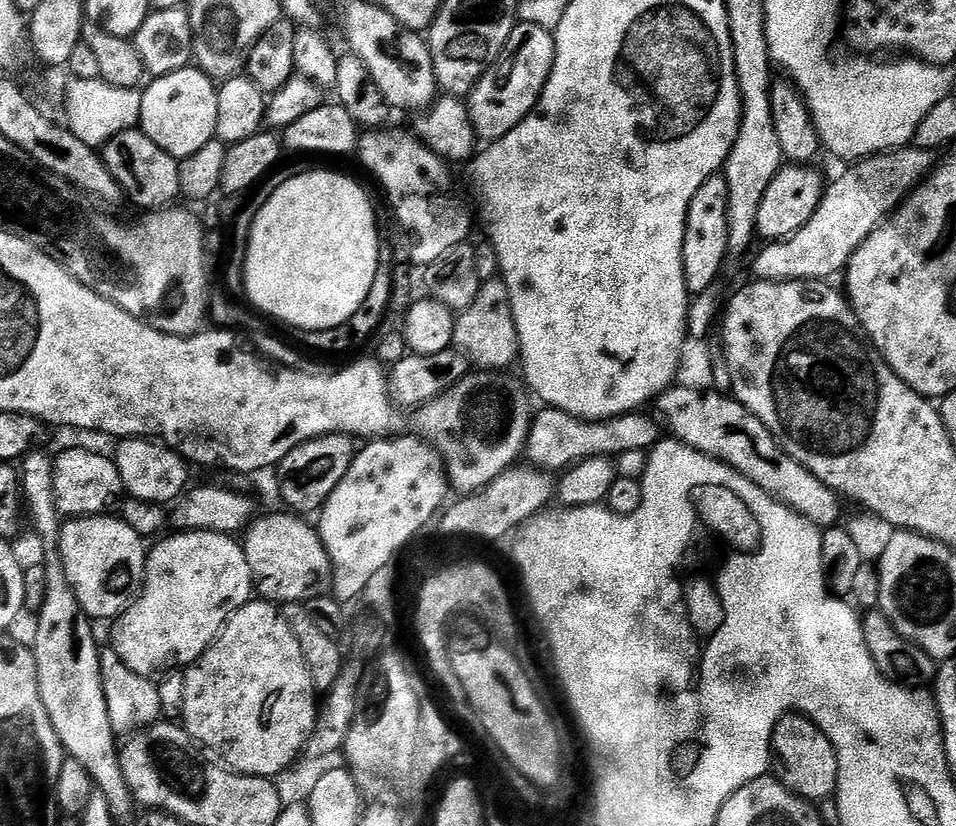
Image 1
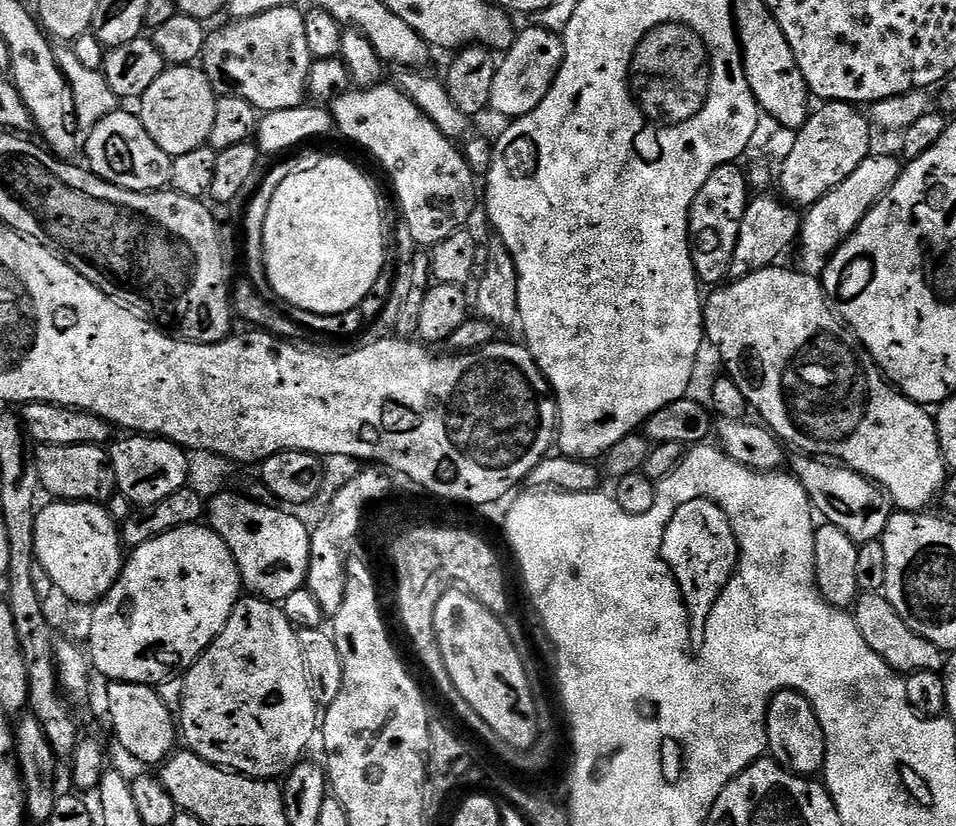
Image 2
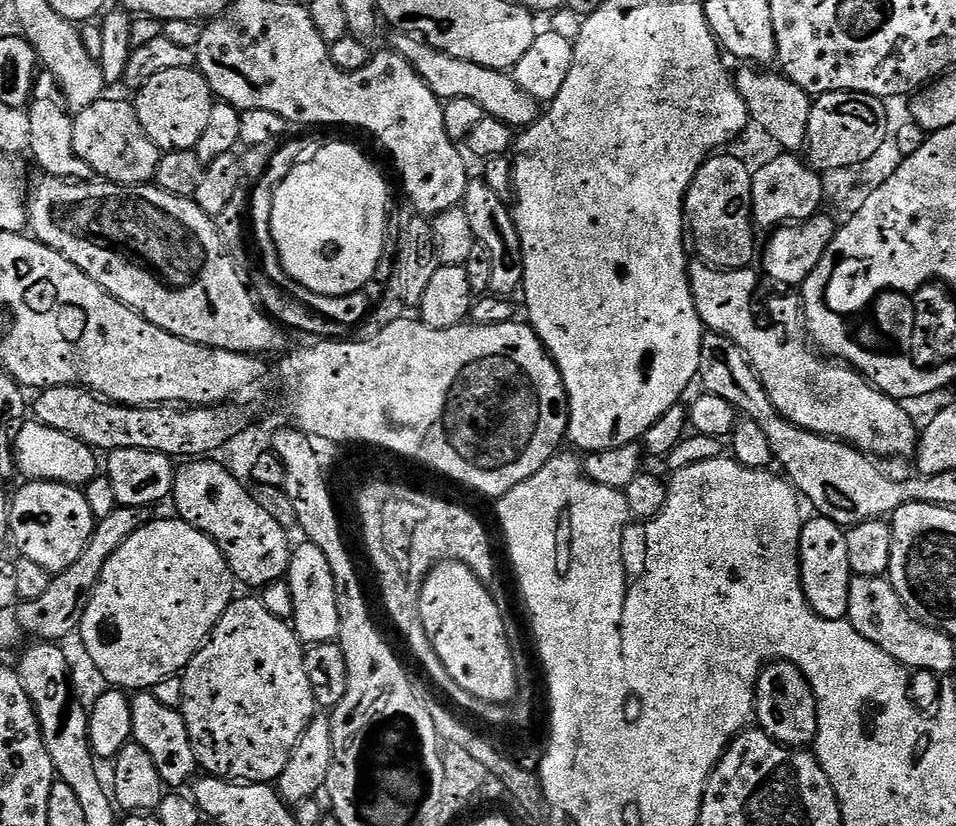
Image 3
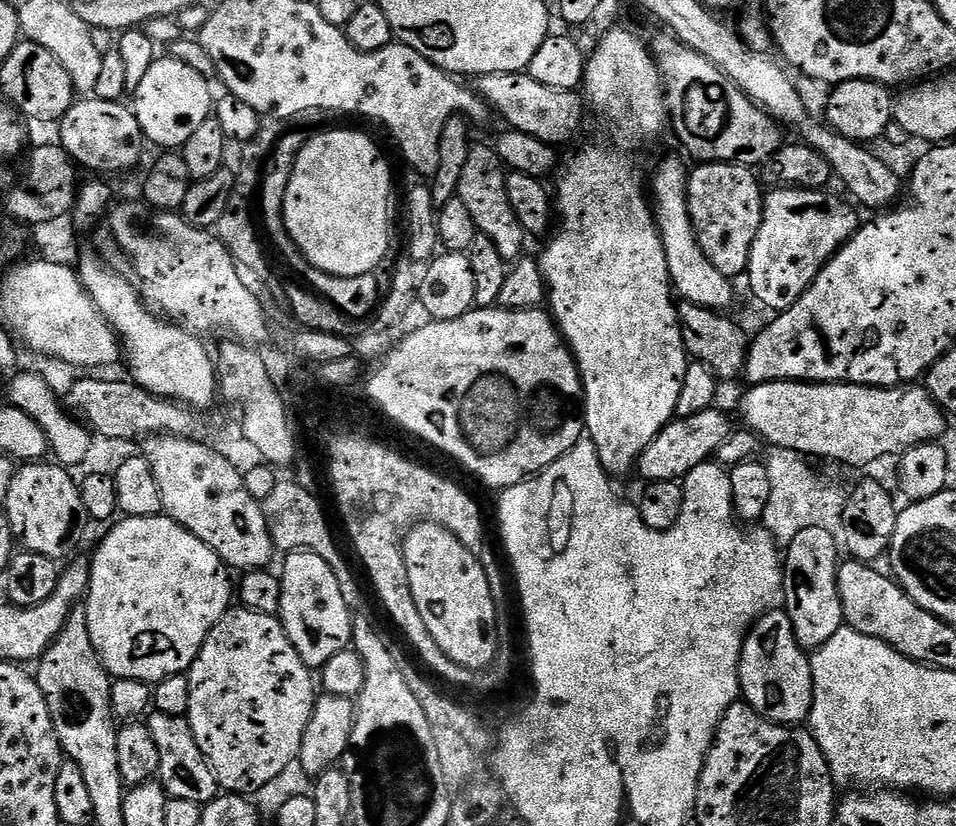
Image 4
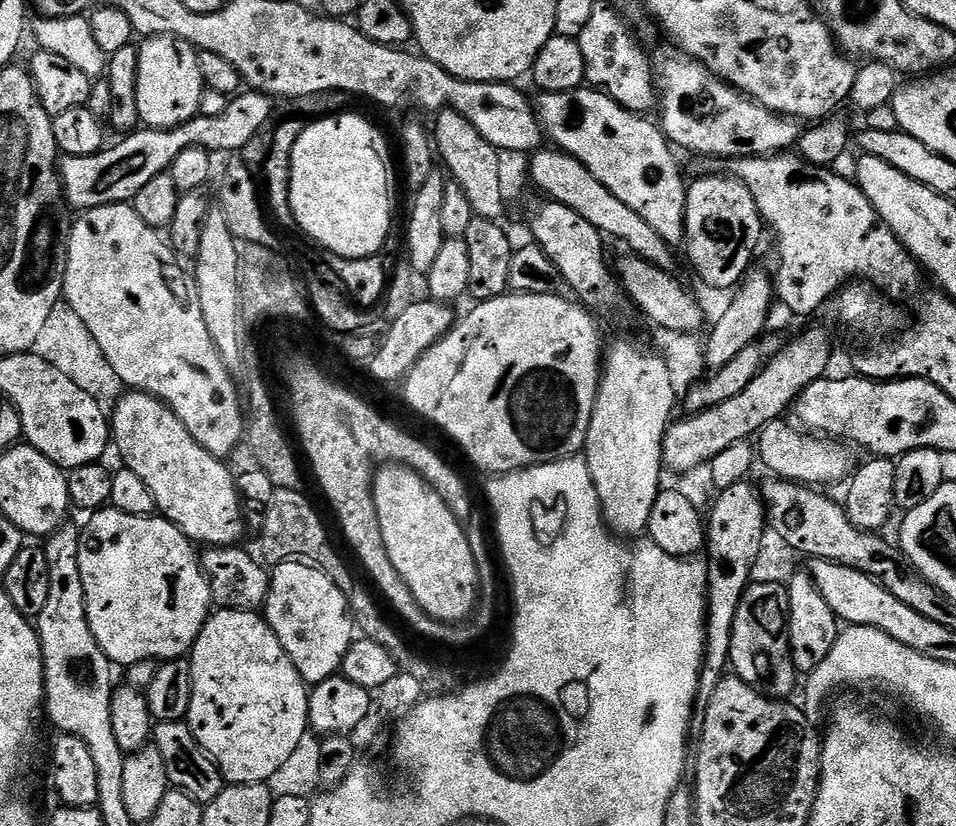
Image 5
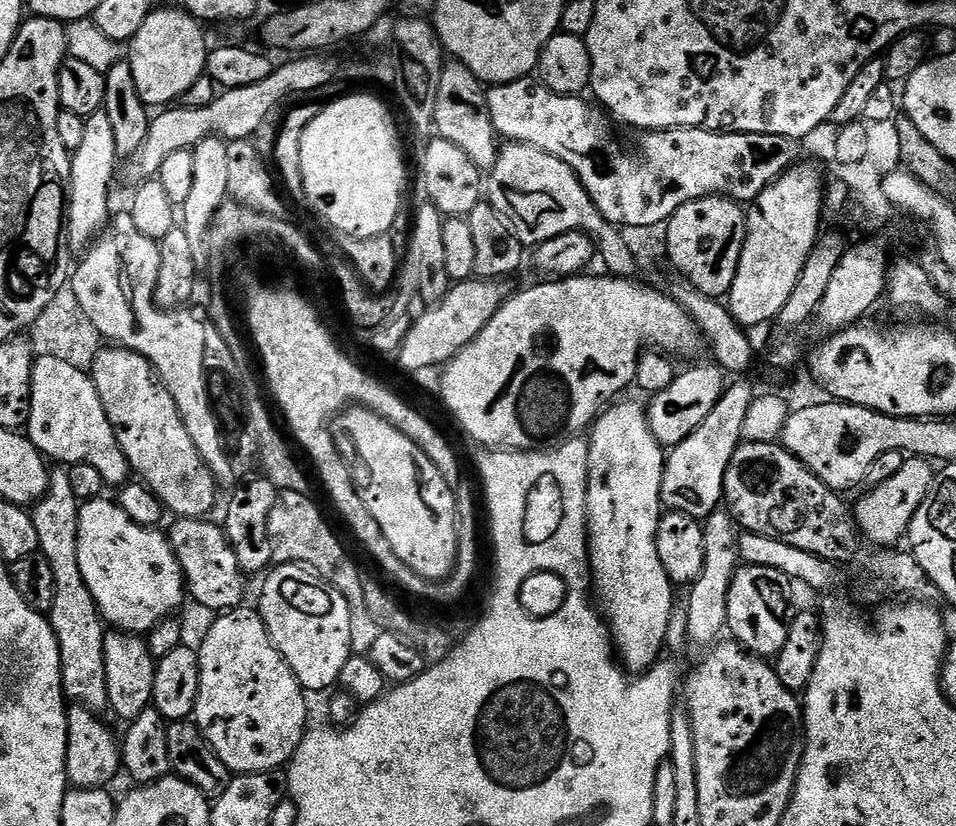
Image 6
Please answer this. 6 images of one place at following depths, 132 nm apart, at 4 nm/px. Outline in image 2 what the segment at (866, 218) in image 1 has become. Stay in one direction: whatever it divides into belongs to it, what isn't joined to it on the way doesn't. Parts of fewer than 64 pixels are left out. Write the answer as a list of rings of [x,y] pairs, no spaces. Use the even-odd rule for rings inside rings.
[[[870,154],[865,160],[858,162],[858,170],[854,170],[854,174],[846,178],[846,182],[831,188],[817,204],[803,213],[799,243],[804,244],[806,251],[821,258],[831,256],[842,241],[852,235],[870,209],[887,194],[890,186],[894,186],[902,171],[901,161],[896,161],[892,156],[876,155]]]

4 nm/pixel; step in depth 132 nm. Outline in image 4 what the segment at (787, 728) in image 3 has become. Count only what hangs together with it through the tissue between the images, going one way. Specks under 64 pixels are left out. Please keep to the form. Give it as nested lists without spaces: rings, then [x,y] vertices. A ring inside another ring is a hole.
[[[769,610],[749,630],[740,655],[740,691],[757,714],[774,724],[800,726],[811,717],[812,661],[794,638],[787,612]]]

